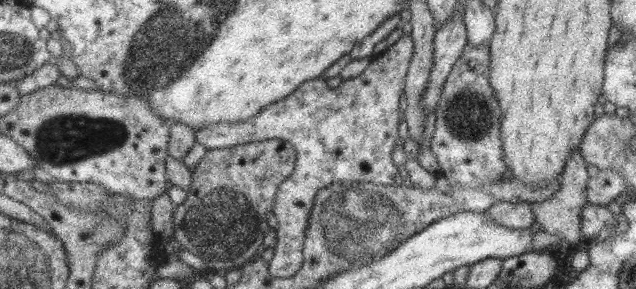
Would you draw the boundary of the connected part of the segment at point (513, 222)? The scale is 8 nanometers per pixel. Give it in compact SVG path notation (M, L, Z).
M494 203L486 213L496 223L512 229L526 229L535 221L533 203Z

